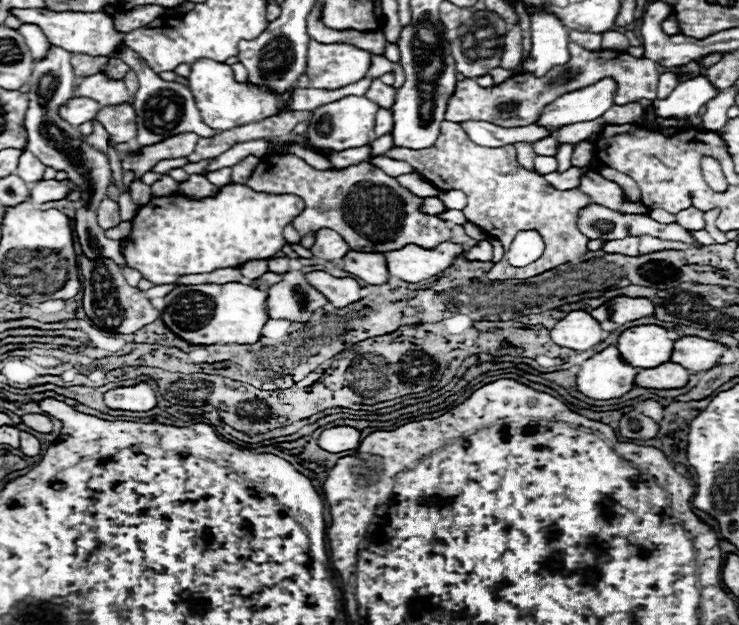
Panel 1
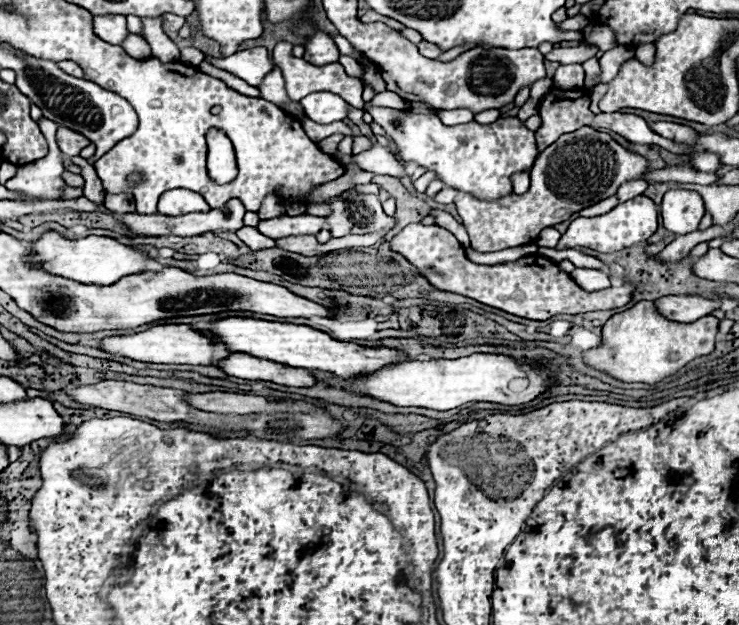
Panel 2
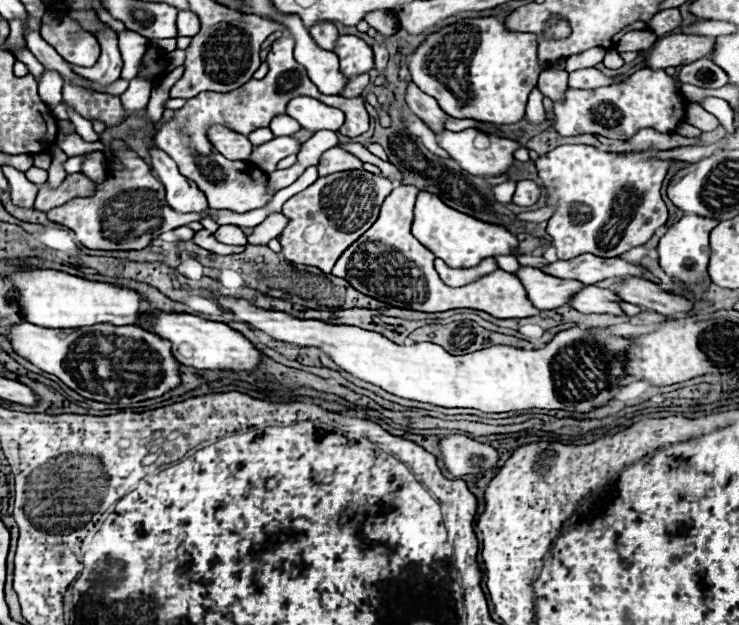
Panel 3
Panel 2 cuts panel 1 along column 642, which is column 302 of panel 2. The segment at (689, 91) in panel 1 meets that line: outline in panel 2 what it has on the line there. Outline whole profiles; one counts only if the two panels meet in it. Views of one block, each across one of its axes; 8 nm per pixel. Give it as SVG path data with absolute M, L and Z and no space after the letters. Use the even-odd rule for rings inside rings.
M314 92L300 100L304 106L304 114L318 124L332 124L336 120L344 120L348 114L348 104L332 92Z

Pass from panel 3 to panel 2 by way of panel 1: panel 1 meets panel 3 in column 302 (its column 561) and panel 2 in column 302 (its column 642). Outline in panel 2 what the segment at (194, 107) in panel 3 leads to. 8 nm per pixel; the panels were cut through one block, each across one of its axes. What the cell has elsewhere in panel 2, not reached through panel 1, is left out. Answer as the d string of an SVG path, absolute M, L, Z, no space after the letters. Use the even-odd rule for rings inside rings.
M280 42L274 48L272 56L274 56L274 64L282 68L282 74L284 74L284 80L286 80L286 92L288 92L290 100L298 102L312 92L334 92L334 94L342 96L348 104L352 104L356 108L364 108L364 100L362 100L364 84L362 84L362 80L348 76L338 62L328 64L328 66L314 66L314 64L306 62L304 58L294 58L292 56L292 44L288 44L288 42Z

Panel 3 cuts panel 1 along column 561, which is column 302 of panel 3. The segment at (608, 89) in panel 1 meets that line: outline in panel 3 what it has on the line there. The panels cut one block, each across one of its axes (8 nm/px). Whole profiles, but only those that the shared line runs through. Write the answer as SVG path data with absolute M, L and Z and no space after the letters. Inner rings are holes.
M310 96L294 98L288 104L288 116L296 118L300 122L300 126L310 132L320 132L320 130L338 132L338 128L344 124L342 110L326 106L320 100L314 100Z

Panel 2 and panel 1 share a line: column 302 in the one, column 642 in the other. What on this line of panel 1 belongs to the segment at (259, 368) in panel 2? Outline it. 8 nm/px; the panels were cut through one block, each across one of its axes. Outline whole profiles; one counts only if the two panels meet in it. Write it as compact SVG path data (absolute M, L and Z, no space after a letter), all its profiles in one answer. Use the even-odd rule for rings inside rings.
M668 362L660 364L660 368L644 368L636 376L636 386L640 388L654 388L654 390L672 390L684 388L688 384L690 372L680 364Z

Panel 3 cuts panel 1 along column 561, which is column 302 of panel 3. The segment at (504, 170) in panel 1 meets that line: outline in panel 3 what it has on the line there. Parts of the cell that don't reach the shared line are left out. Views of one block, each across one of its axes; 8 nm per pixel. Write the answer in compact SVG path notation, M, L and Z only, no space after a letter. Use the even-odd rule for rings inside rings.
M350 170L350 172L336 172L330 176L322 176L318 178L314 184L310 184L306 190L298 192L296 196L292 196L286 204L284 204L284 214L290 218L286 228L282 230L282 236L278 238L278 242L282 244L282 258L292 262L292 264L304 264L304 266L316 266L322 272L330 274L338 256L342 256L342 252L354 244L354 240L358 240L358 236L362 236L378 218L382 200L392 192L394 184L388 178L382 176L374 176L366 170Z

